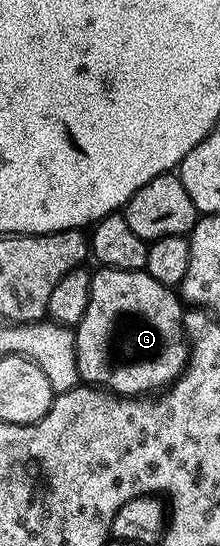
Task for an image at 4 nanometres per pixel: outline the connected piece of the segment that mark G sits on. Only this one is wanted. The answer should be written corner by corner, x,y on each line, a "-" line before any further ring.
100,268
97,271
92,274
86,316
82,316
74,330
80,382
121,396
152,396
171,387
184,373
190,353
190,343
184,332
185,307
177,291
158,284
158,280
154,280
145,269

